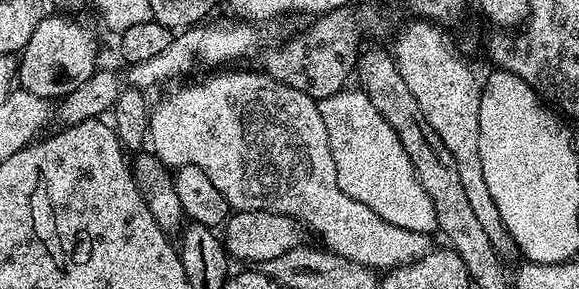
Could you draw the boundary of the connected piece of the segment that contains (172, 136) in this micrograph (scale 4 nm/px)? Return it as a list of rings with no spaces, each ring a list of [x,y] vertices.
[[[237,69],[215,73],[212,74],[215,76],[203,83],[193,83],[190,87],[181,87],[174,95],[167,96],[158,107],[156,104],[152,108],[149,116],[148,142],[151,144],[152,154],[156,155],[166,168],[176,169],[183,165],[195,165],[199,169],[203,169],[203,173],[207,173],[207,177],[211,177],[215,189],[219,189],[219,193],[223,193],[223,197],[227,197],[233,211],[270,211],[276,215],[286,215],[297,220],[302,228],[309,230],[310,227],[321,238],[319,243],[324,250],[334,251],[336,255],[347,257],[347,261],[355,261],[359,265],[374,268],[381,273],[388,272],[394,267],[406,267],[407,264],[419,261],[423,256],[429,254],[430,236],[415,233],[411,229],[399,229],[399,225],[391,225],[391,221],[383,221],[383,217],[379,217],[373,209],[367,209],[367,205],[347,197],[347,193],[343,193],[343,189],[339,189],[339,181],[335,173],[335,157],[331,157],[331,141],[327,137],[327,125],[323,125],[323,113],[318,100],[307,97],[307,93],[299,93],[299,89],[291,89],[291,85],[283,85],[264,73],[256,75],[253,71],[233,70]]]

